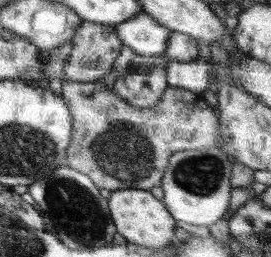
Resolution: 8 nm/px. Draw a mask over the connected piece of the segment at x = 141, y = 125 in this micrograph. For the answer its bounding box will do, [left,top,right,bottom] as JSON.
[61,80,220,194]

